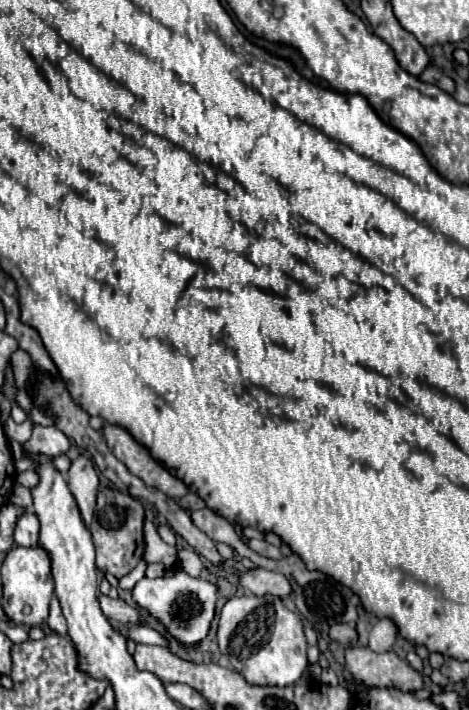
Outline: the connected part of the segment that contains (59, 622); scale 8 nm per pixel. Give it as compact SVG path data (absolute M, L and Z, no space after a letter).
M52 598L52 602L50 602L50 614L46 618L46 624L48 624L48 628L52 632L56 632L60 636L66 636L66 630L68 630L66 628L66 618L64 618L62 608L60 608L60 602L56 598Z

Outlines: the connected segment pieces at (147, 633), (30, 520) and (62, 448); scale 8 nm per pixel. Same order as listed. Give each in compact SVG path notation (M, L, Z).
M128 626L128 628L122 628L120 630L126 638L132 638L136 642L142 642L142 644L158 644L158 646L168 646L166 638L152 630L152 628L146 628L146 626Z
M24 512L16 520L14 542L18 546L36 546L38 544L38 518L32 512Z
M34 424L30 440L22 444L24 454L40 454L40 456L60 456L70 450L70 440L54 426Z

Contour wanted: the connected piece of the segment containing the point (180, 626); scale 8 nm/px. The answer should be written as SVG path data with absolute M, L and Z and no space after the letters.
M178 570L172 578L138 580L132 590L132 598L152 616L158 616L174 638L178 638L184 644L196 644L198 640L206 638L210 630L210 622L214 618L214 608L216 608L216 592L218 588L214 584L200 578L190 578L186 572Z

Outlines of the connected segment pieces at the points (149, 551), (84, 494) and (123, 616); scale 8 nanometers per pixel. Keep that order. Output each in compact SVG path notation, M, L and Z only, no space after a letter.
M146 520L146 526L144 526L144 540L146 540L146 552L144 552L146 564L162 562L164 566L174 566L178 562L176 548L162 542L162 538L156 532L156 526L150 520Z
M78 456L68 468L68 486L78 504L84 524L90 528L94 508L96 508L96 492L98 492L98 474L94 464L86 456Z
M100 596L100 606L102 606L102 612L106 614L106 618L116 624L142 624L138 610L128 606L120 598L114 600L108 596Z

